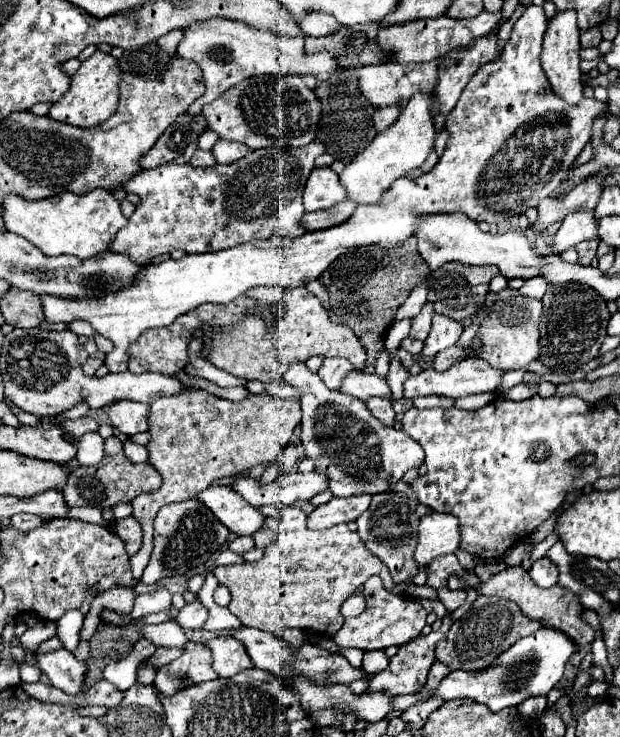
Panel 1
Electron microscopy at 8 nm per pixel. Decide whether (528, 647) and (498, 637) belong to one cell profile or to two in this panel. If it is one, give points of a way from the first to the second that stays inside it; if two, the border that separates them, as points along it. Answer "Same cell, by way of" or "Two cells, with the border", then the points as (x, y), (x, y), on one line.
Two cells, with the border (451, 670), (481, 671), (482, 669), (487, 669), (490, 665), (495, 665), (498, 657), (510, 649), (516, 641), (532, 635), (532, 633), (545, 626)

